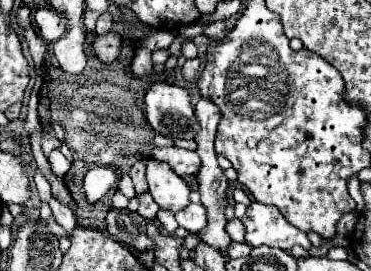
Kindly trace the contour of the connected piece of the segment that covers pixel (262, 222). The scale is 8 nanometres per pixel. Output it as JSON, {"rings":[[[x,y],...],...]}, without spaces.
{"rings":[[[254,200],[240,220],[246,226],[246,242],[254,248],[272,246],[290,250],[294,244],[300,244],[306,250],[310,248],[306,232],[292,226],[274,206],[266,206]]]}

